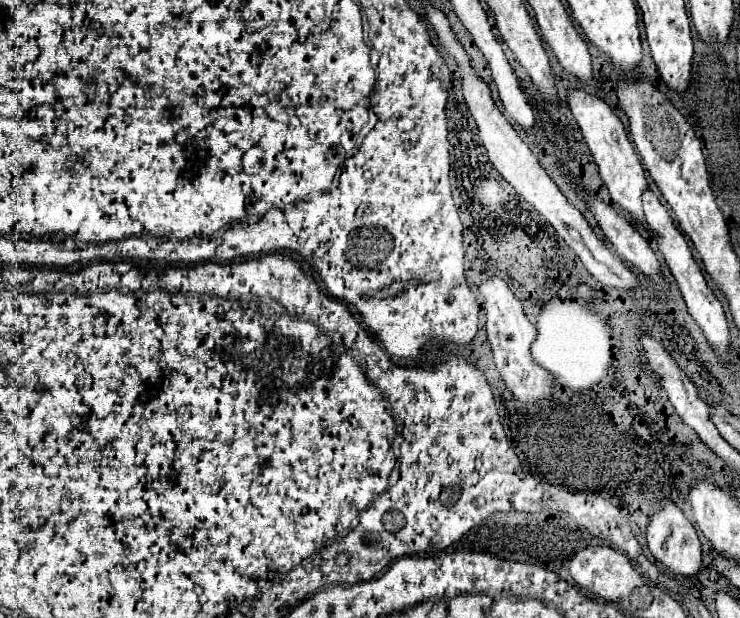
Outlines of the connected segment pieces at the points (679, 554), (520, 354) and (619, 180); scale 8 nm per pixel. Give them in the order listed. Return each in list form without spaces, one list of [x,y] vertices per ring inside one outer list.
[[[667,497],[661,501],[659,511],[655,511],[649,517],[647,545],[649,545],[649,551],[653,553],[653,557],[657,561],[661,561],[673,575],[693,577],[701,569],[701,543],[699,543],[697,531],[687,521],[687,517],[683,515],[683,511],[671,499],[667,499]]]
[[[491,277],[491,279],[483,281],[479,291],[485,299],[483,307],[485,307],[485,315],[487,315],[487,339],[491,343],[501,379],[505,381],[509,391],[523,403],[535,403],[535,401],[547,399],[551,395],[553,379],[547,371],[543,371],[533,361],[533,357],[529,353],[529,345],[535,339],[535,327],[527,321],[521,301],[515,299],[515,295],[507,287],[507,283],[499,277]]]
[[[571,87],[569,95],[567,95],[567,105],[569,105],[583,137],[585,137],[585,143],[591,149],[591,155],[593,155],[597,167],[599,167],[601,179],[605,181],[605,185],[611,193],[611,199],[621,209],[625,209],[631,217],[635,217],[637,221],[643,223],[641,195],[649,185],[647,185],[647,179],[643,175],[643,167],[641,167],[641,163],[639,163],[639,159],[633,151],[633,145],[627,139],[623,123],[619,121],[619,117],[611,111],[611,107],[603,99],[593,97],[587,91],[579,91],[579,89]]]

